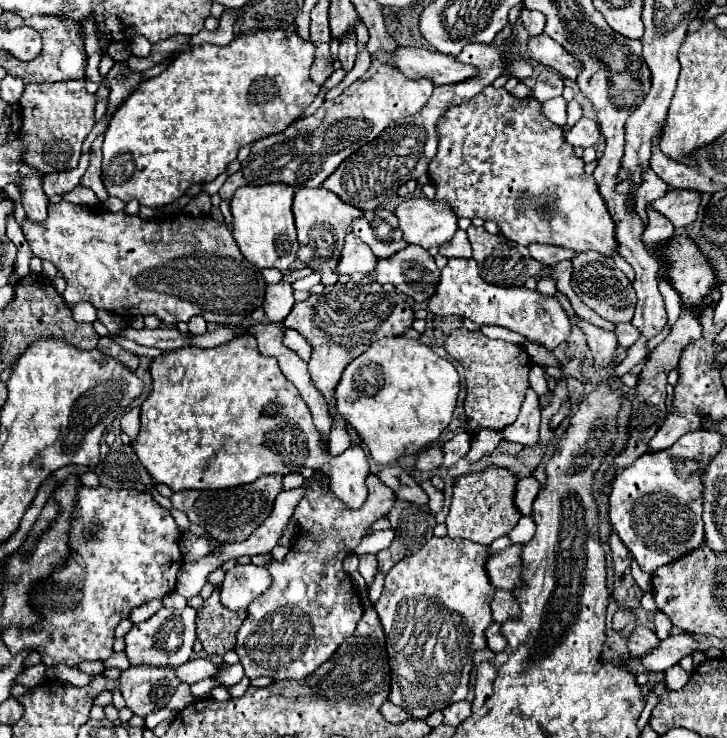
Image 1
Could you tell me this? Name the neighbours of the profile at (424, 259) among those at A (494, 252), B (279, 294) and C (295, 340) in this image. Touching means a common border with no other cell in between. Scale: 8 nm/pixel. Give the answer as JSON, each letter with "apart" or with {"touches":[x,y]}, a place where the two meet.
{"A":"apart","B":"apart","C":"apart"}

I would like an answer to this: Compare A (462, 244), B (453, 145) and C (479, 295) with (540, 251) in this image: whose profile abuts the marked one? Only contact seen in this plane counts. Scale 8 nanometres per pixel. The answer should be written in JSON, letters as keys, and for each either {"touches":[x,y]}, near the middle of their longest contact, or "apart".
{"A":"apart","B":{"touches":[553,245]},"C":"apart"}

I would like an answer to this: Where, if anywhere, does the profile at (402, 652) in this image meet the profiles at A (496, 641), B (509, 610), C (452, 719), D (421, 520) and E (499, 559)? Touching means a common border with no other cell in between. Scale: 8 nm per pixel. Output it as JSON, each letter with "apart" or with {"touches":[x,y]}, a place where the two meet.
{"A":{"touches":[484,635]},"B":{"touches":[490,606]},"C":{"touches":[453,703]},"D":{"touches":[409,555]},"E":{"touches":[487,575]}}

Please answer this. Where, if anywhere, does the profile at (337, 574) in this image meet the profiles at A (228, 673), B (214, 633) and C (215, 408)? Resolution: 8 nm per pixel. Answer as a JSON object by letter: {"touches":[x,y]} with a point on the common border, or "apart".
{"A":{"touches":[243,668]},"B":{"touches":[238,629]},"C":{"touches":[341,499]}}

